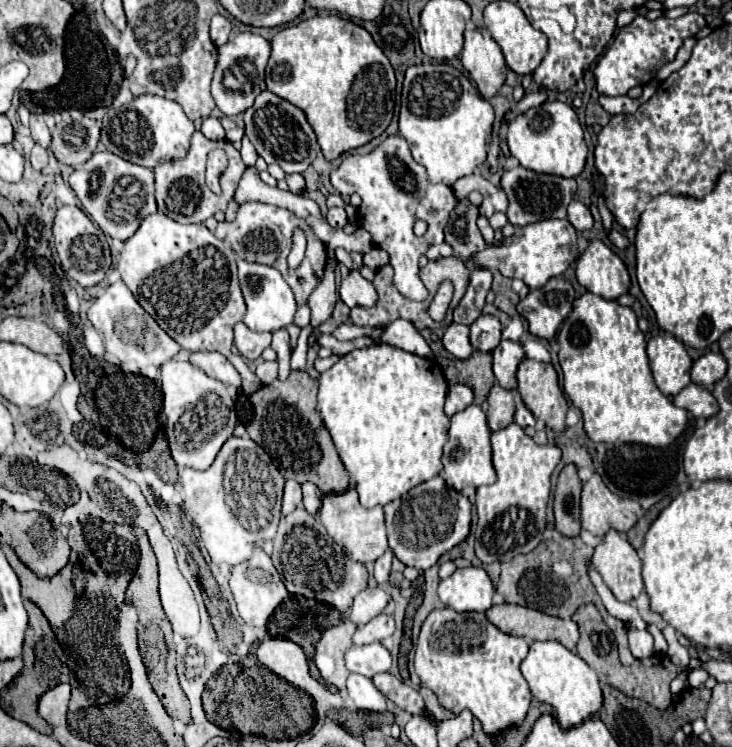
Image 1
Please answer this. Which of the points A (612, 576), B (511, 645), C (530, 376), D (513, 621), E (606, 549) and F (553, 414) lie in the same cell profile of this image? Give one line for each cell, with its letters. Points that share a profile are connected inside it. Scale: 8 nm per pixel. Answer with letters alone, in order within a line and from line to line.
A E
B
C F
D

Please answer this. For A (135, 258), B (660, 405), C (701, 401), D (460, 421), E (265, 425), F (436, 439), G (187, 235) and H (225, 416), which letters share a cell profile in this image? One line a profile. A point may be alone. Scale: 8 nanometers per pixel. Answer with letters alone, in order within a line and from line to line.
A G
B
C
D
E
F
H

